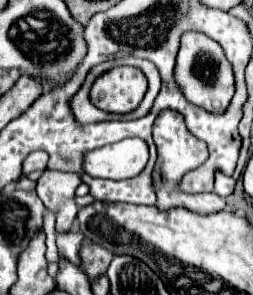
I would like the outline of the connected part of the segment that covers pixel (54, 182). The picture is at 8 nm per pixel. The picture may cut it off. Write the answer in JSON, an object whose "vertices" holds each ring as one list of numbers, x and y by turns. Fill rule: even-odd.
{"vertices":[[46,169,36,183,38,197,46,207,58,207,56,233,74,231,74,219,78,207,74,203,74,191,82,183,78,173,62,173]]}

